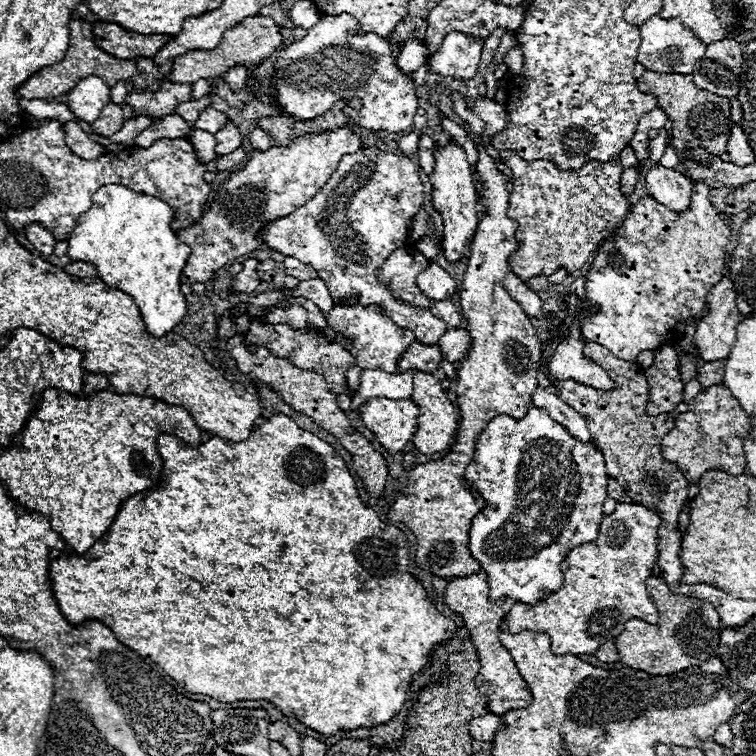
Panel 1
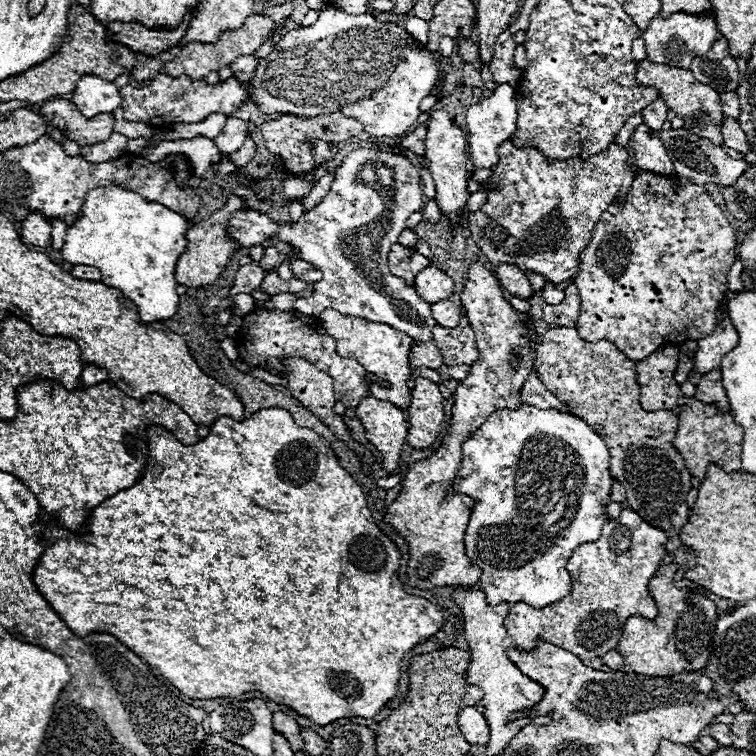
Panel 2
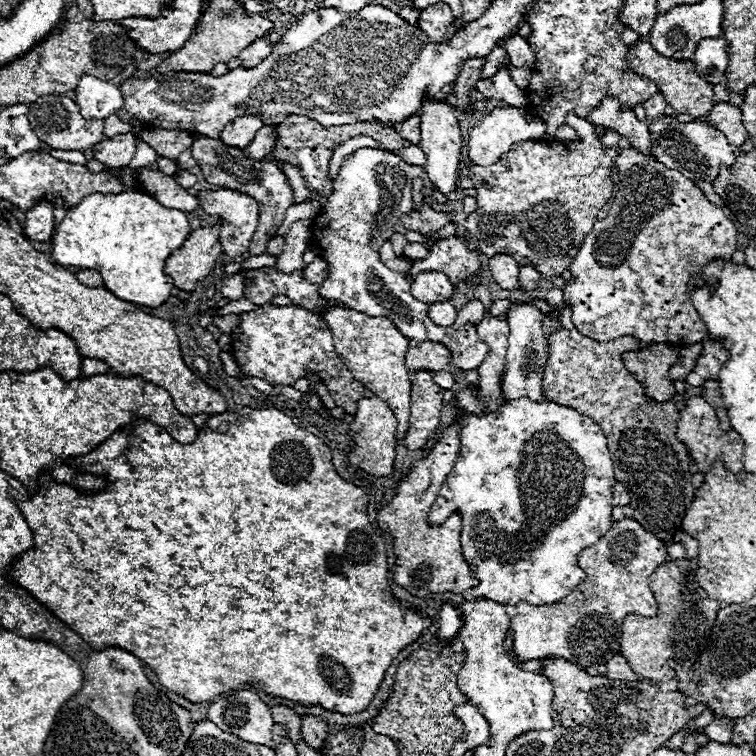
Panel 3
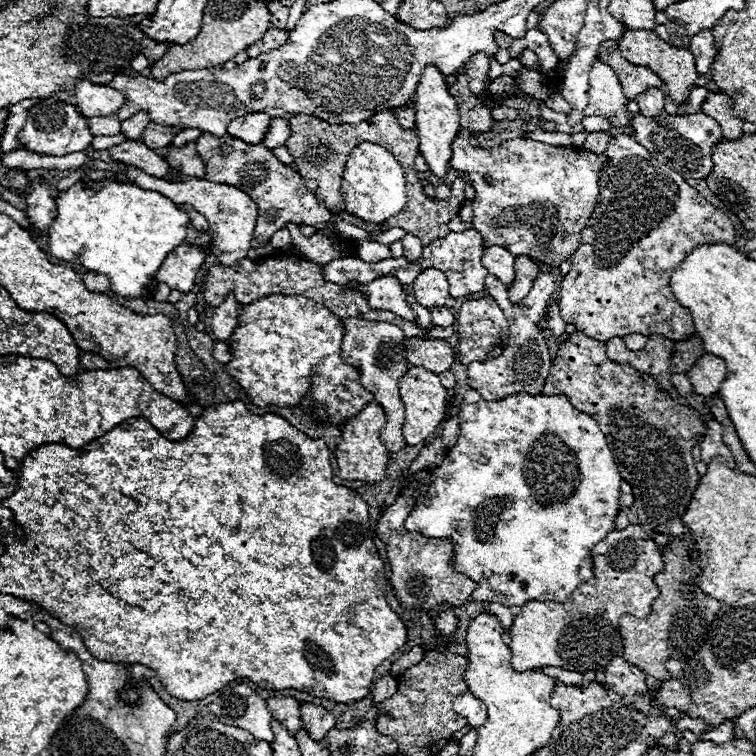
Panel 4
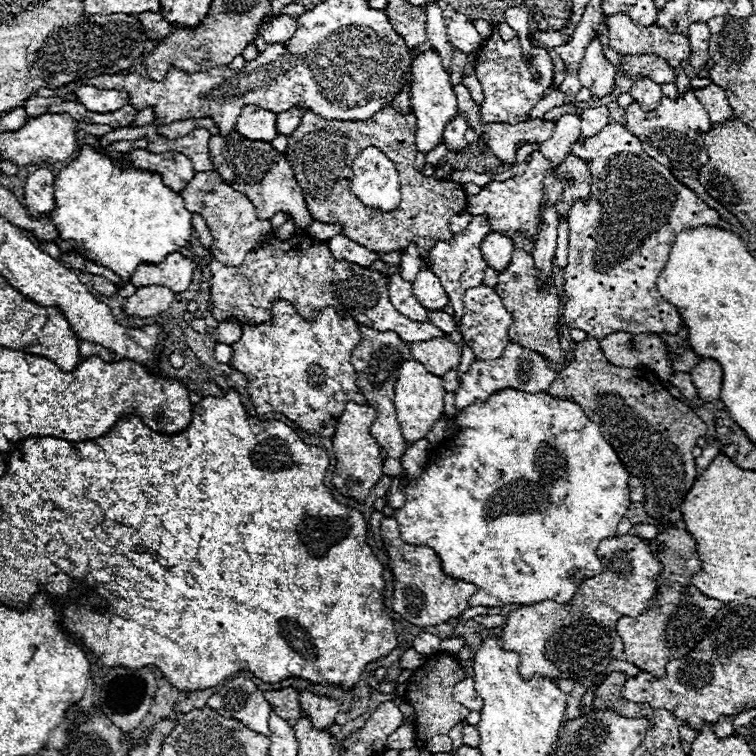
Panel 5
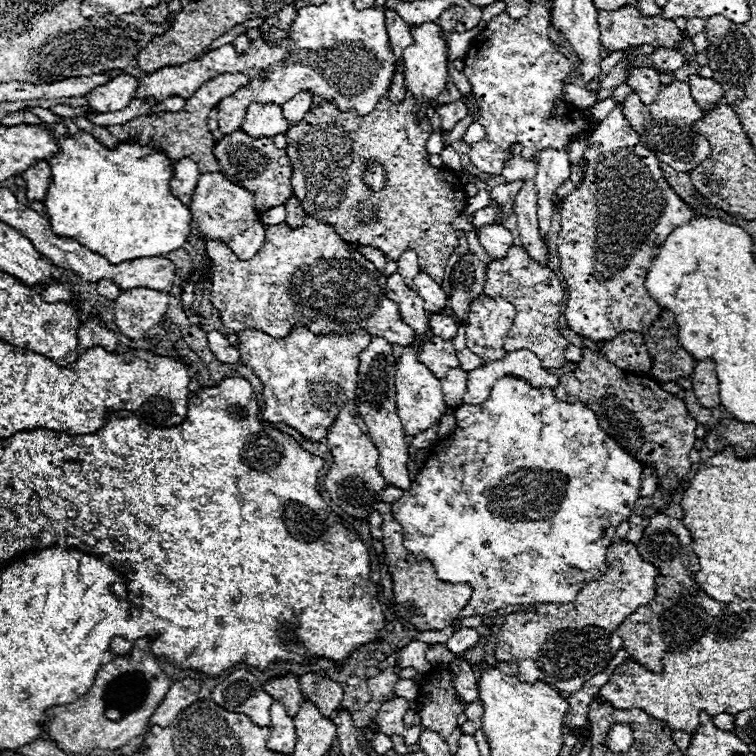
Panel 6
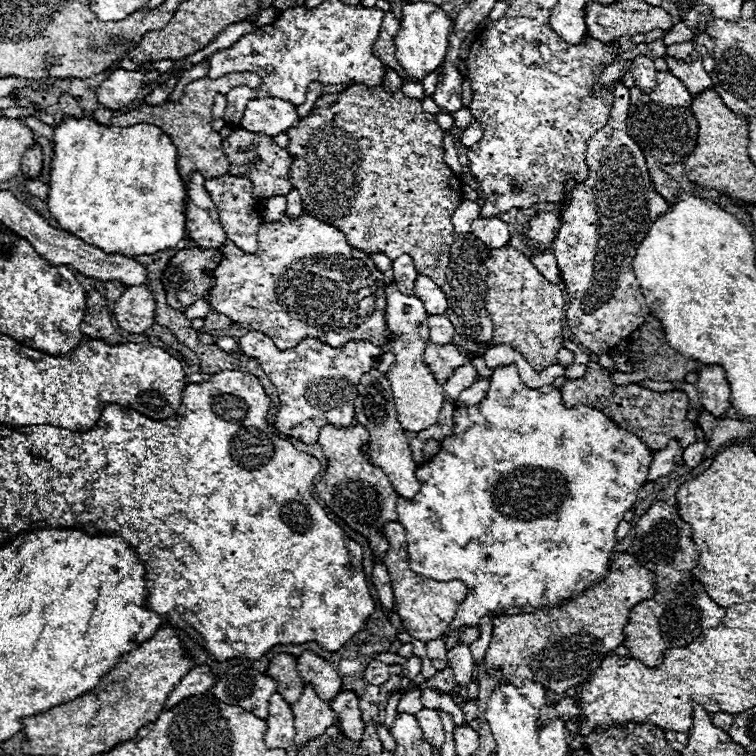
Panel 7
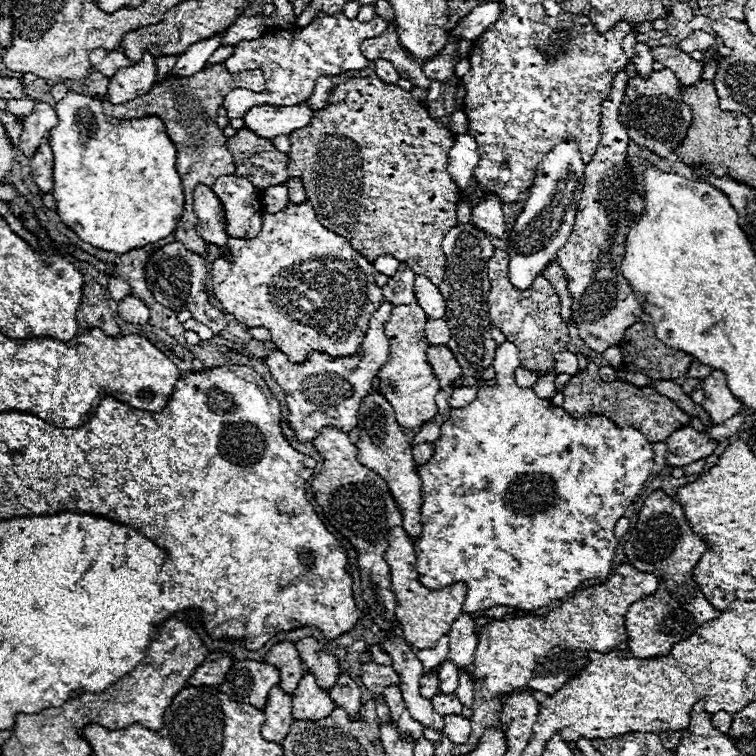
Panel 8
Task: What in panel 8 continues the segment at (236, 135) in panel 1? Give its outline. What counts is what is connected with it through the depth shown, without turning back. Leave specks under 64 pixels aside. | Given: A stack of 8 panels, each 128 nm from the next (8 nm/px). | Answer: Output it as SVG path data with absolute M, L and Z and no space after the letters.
M256 106L244 116L244 126L262 138L276 138L280 134L296 132L310 124L312 110L300 106Z

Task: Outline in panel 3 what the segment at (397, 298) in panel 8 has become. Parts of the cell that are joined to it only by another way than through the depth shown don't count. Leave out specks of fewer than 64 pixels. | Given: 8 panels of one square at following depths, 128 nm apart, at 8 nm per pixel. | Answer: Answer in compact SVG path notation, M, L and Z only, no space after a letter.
M408 242L404 246L404 256L410 258L410 260L420 260L420 258L426 258L428 256L428 248L420 242Z

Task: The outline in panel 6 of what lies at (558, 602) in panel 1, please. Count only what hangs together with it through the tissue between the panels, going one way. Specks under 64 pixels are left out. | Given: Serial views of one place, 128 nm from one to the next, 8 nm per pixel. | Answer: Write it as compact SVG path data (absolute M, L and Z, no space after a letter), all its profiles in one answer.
M612 544L606 552L608 570L598 580L588 582L570 604L538 604L526 612L508 614L496 636L494 656L498 662L516 660L522 682L544 680L560 692L576 692L598 672L604 672L622 648L616 628L638 606L654 600L654 580L658 570L644 562L634 544Z

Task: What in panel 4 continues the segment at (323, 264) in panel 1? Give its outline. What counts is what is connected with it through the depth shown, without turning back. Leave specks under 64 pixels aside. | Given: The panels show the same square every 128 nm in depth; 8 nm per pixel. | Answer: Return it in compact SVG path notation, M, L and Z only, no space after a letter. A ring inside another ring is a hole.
M362 142L358 148L352 150L346 162L342 174L342 196L346 200L346 208L350 214L370 224L382 224L384 220L396 216L406 206L404 170L396 162L392 152L378 144ZM126 166L124 174L128 180L134 180L140 188L150 188L150 190L162 192L164 196L172 198L176 204L190 204L190 206L194 206L194 210L202 212L210 224L210 252L218 258L220 264L236 264L238 260L246 258L246 252L250 250L256 214L258 214L256 202L252 202L246 192L242 192L234 186L214 184L214 182L206 180L204 176L192 178L188 182L166 182L166 180L148 176L134 166ZM382 276L368 284L362 284L362 292L368 296L368 302L372 308L390 310L390 312L414 322L414 314L412 314L408 302L404 300L404 296L406 296L404 286L394 276Z

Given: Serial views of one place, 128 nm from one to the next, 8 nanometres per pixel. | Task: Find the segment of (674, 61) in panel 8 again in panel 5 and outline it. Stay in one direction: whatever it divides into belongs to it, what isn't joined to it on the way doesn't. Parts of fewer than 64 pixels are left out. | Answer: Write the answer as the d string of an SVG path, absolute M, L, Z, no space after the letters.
M710 84L706 88L700 88L700 90L694 90L696 98L700 100L700 104L706 108L708 116L712 122L720 124L728 118L734 118L734 112L726 100L726 92L724 88L718 88L716 84Z

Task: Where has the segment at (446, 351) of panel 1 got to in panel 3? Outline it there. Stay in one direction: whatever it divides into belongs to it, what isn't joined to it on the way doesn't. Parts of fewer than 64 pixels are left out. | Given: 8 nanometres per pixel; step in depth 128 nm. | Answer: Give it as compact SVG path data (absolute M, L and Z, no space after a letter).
M428 317L424 318L424 326L428 340L446 344L458 368L478 368L488 354L488 346L478 338L474 324L464 324L458 334L450 334L450 328L436 326Z

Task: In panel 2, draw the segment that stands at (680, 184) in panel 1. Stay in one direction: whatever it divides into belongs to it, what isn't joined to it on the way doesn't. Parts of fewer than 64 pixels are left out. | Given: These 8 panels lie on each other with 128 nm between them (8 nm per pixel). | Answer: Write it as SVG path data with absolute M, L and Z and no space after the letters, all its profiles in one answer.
M646 124L634 128L630 136L630 148L634 152L634 164L642 170L654 170L660 174L676 174L672 168L672 160L662 146L660 138L656 138Z

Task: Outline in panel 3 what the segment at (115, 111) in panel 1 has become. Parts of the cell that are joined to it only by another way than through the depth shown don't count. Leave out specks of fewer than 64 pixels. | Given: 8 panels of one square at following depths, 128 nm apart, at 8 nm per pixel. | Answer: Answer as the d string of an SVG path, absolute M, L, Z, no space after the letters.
M40 96L36 102L26 104L30 108L30 128L38 134L44 144L54 150L88 150L104 138L104 122L102 120L86 120L80 116L80 110L74 100L66 96Z

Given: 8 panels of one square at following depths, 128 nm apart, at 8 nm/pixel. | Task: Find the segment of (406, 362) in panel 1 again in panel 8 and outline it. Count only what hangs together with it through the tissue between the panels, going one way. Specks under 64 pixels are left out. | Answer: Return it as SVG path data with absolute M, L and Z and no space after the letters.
M430 346L426 352L430 366L434 368L434 374L438 376L442 388L448 388L462 376L462 368L456 362L454 354L446 346Z

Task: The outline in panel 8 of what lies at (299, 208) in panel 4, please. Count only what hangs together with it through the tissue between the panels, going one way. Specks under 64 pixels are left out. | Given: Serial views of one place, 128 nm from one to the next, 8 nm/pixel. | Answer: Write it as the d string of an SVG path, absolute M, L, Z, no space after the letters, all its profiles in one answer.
M242 128L236 136L228 138L228 148L234 154L236 174L250 178L258 190L288 180L288 156L278 152L272 140L264 140Z

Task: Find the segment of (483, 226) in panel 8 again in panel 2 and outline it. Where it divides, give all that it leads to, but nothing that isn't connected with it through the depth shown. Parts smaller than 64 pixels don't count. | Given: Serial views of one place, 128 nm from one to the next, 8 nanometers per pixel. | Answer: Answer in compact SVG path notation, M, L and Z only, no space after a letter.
M498 264L496 266L496 276L498 276L502 288L508 290L512 296L520 296L522 300L530 298L532 288L528 284L526 274L518 266L514 266L514 264Z

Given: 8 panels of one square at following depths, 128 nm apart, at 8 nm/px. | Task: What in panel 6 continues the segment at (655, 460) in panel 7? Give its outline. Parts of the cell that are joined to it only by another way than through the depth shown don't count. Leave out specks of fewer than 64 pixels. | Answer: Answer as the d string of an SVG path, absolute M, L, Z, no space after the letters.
M646 468L644 470L644 480L642 480L642 488L640 488L640 496L652 496L656 492L656 476L654 476L654 468Z

